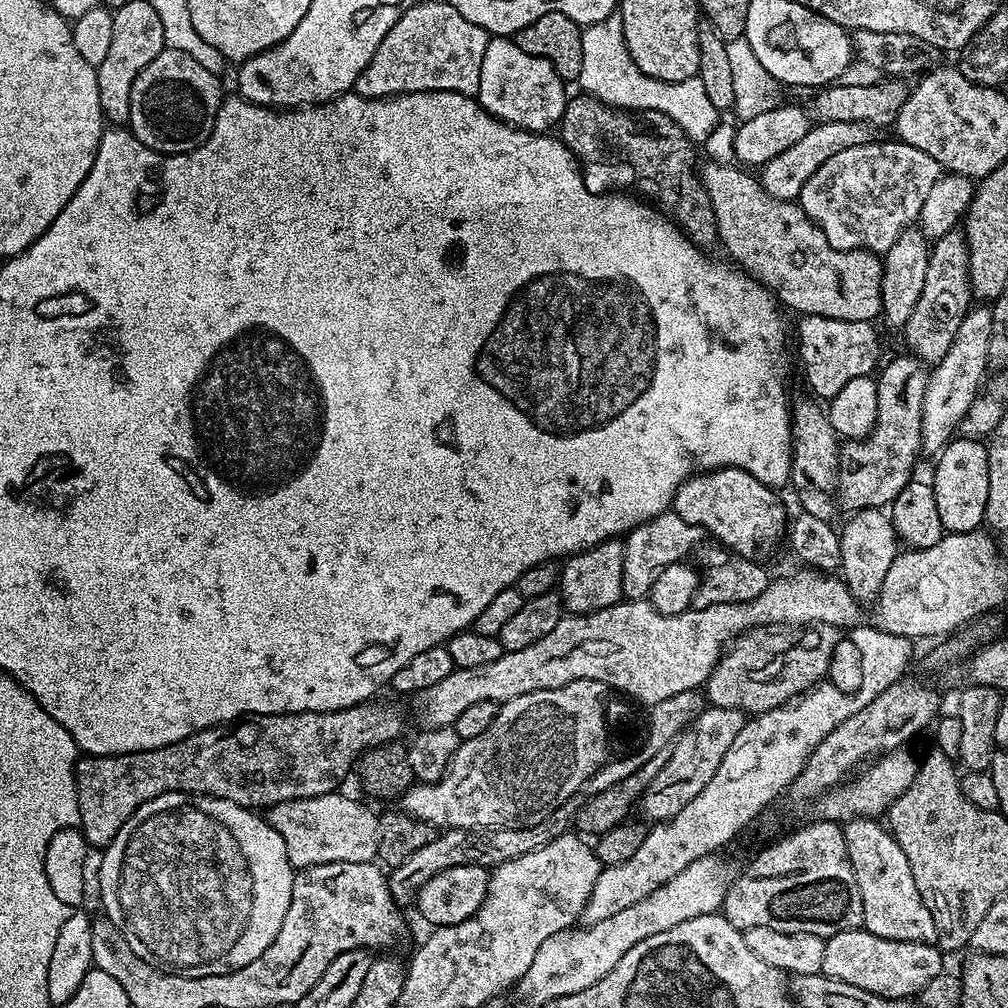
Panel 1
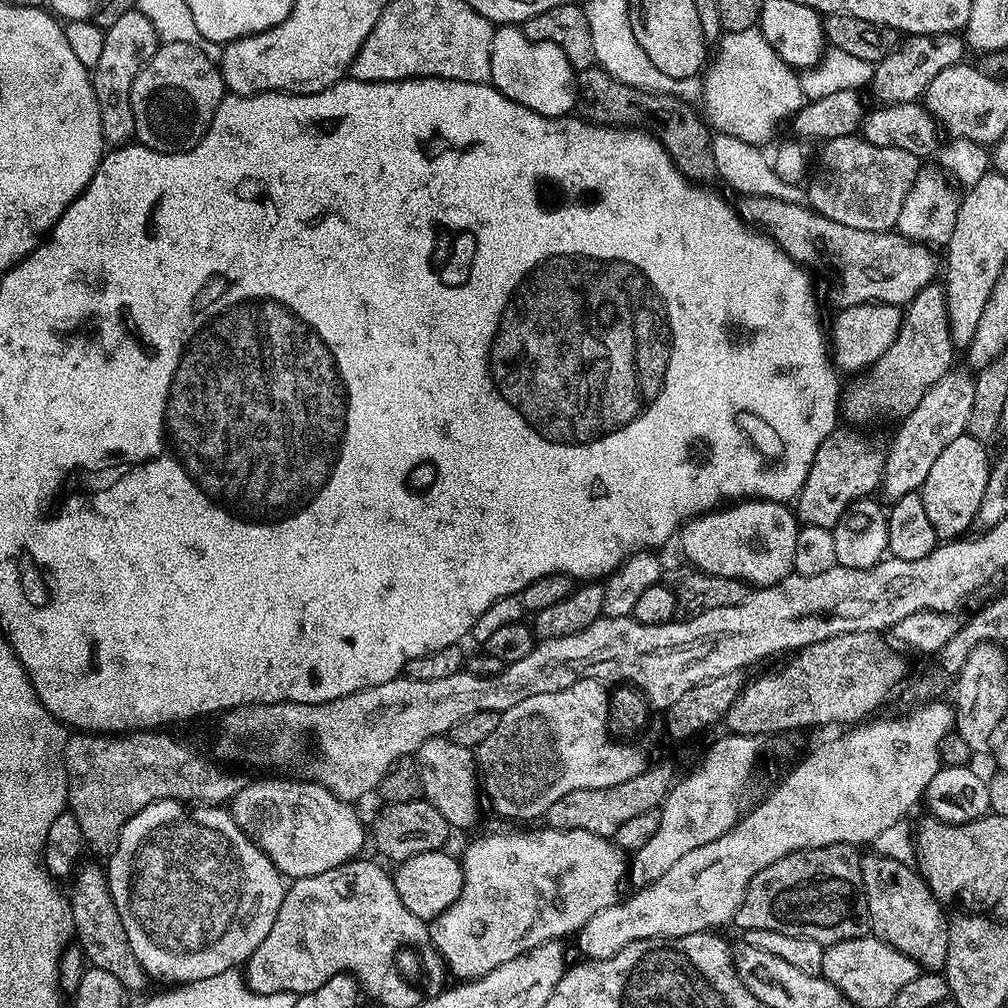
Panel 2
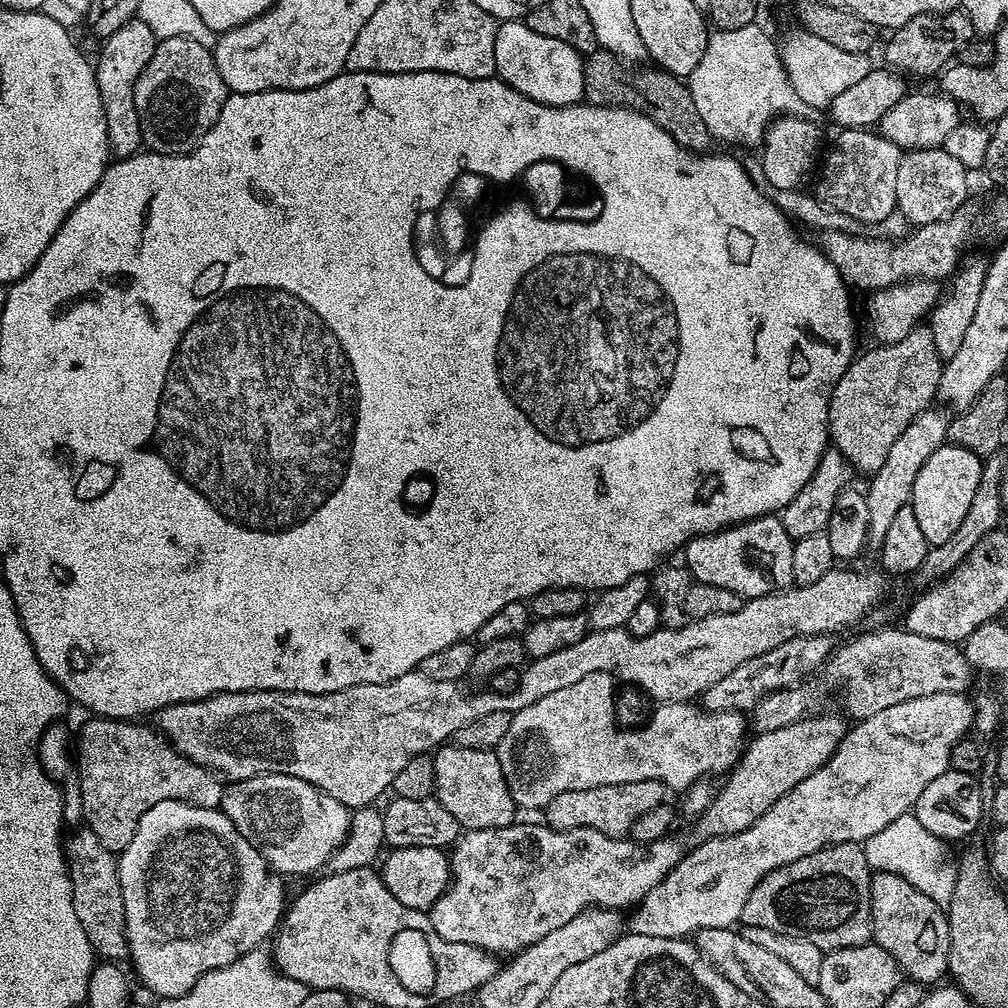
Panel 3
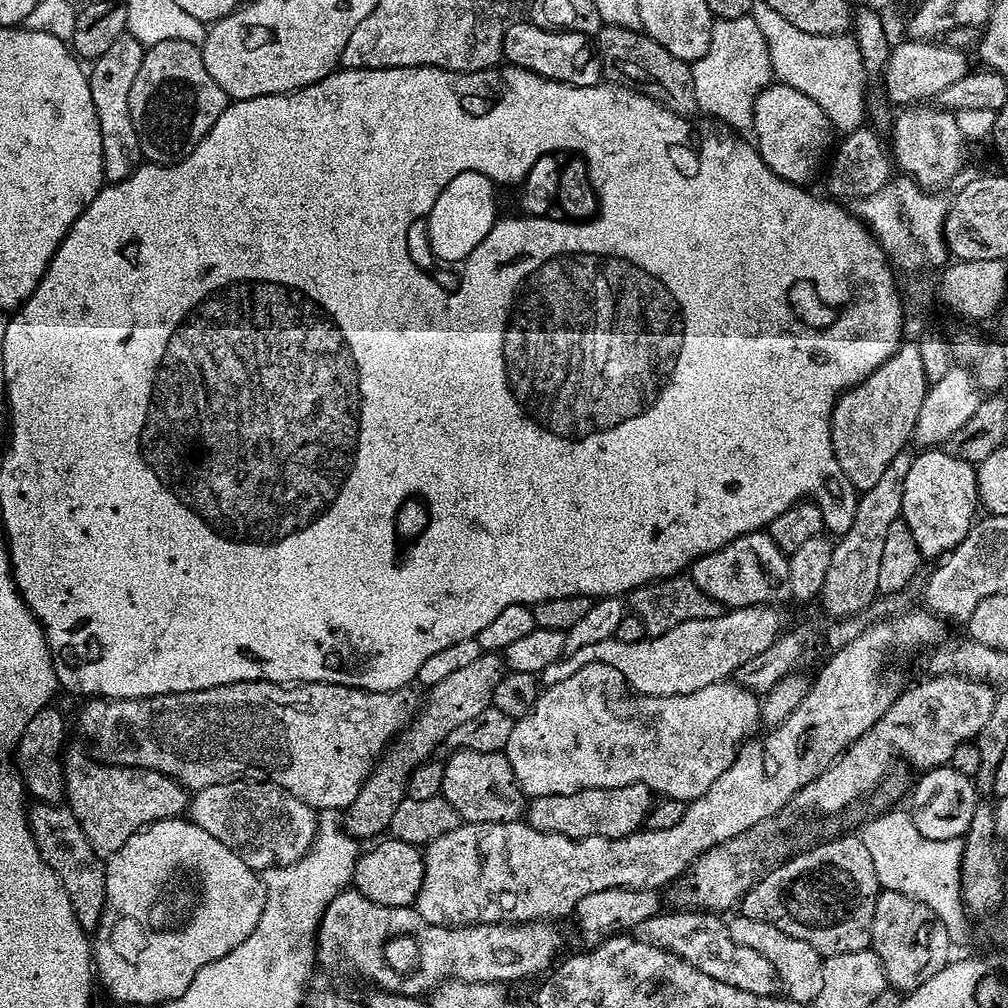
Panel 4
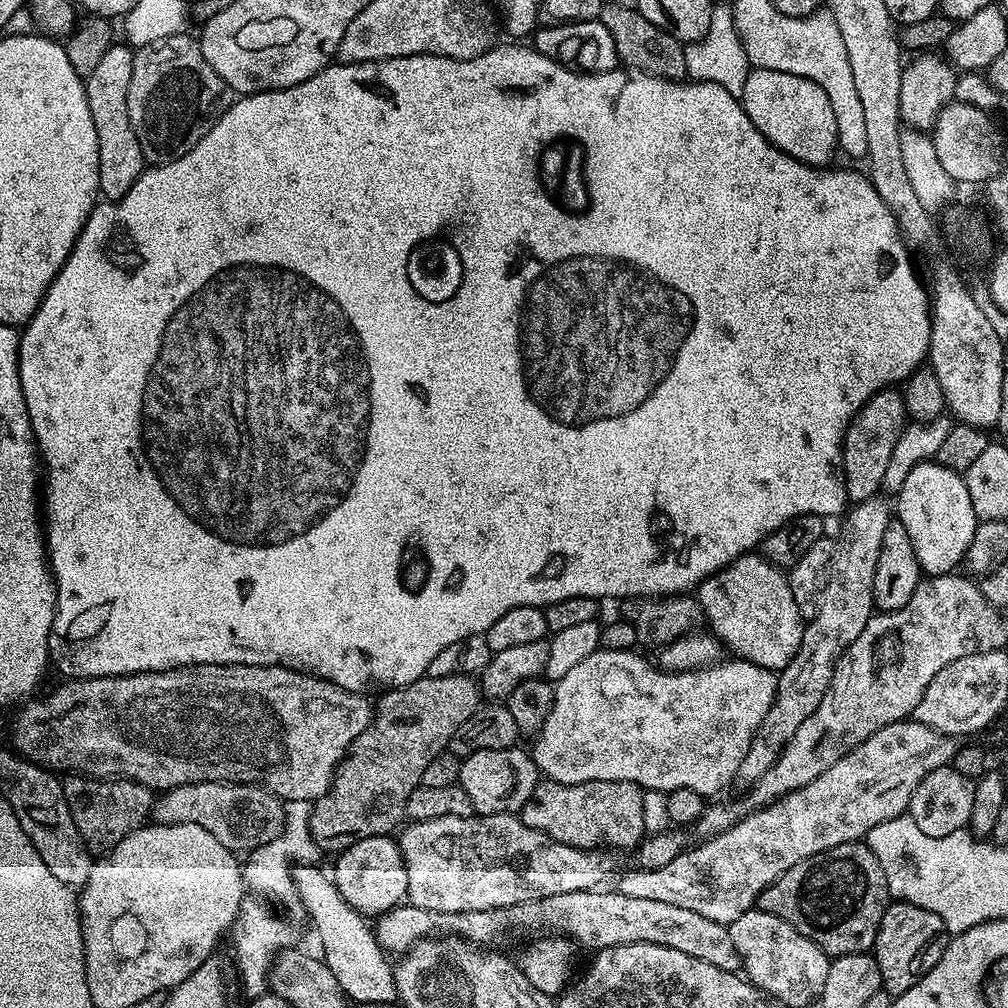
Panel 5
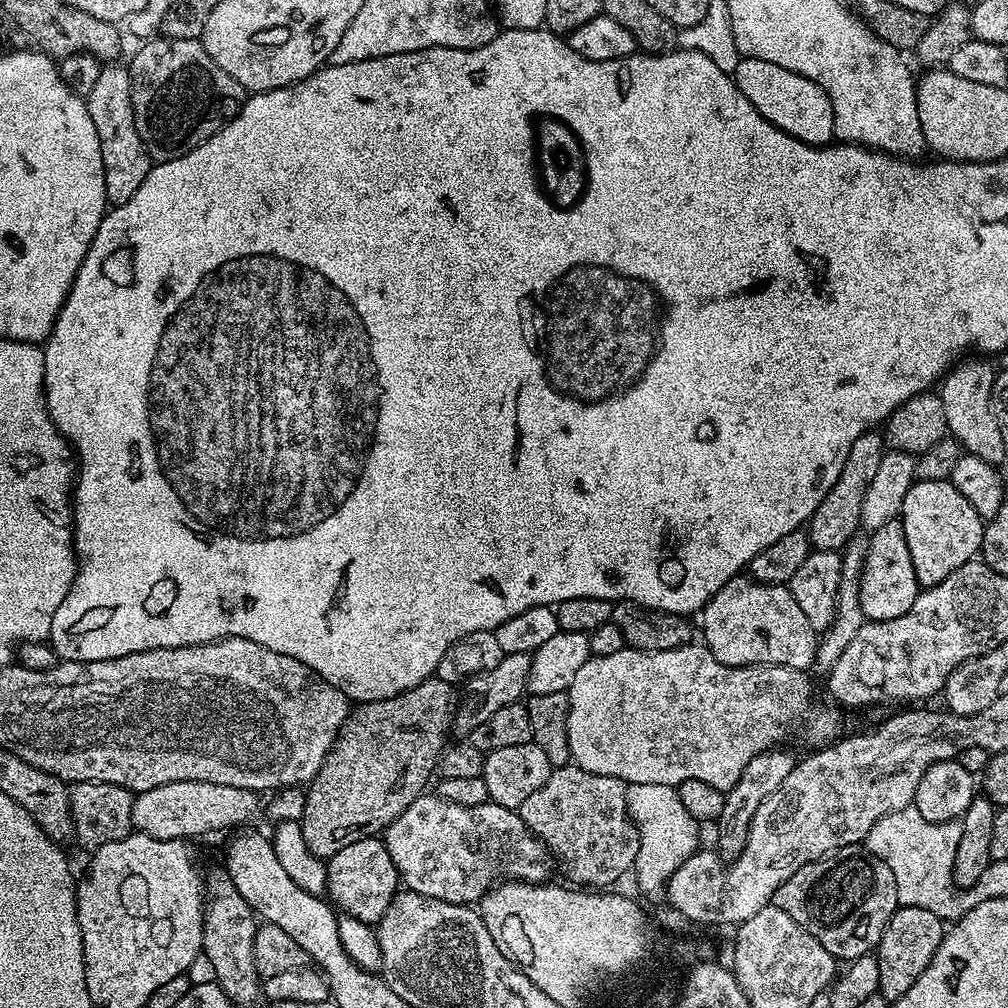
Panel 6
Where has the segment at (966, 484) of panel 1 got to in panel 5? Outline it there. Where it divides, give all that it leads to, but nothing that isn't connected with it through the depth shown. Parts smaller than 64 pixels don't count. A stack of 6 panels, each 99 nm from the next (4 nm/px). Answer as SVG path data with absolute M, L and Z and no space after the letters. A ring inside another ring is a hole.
M935 459L924 460L910 470L902 490L895 493L894 516L906 526L914 554L918 554L920 571L928 576L947 576L959 569L959 564L961 567L978 523L963 475L937 464Z

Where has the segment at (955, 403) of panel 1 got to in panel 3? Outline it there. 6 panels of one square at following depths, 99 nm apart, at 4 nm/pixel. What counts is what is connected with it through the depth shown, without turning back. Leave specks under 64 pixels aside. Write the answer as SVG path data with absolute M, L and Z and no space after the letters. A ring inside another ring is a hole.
M929 410L918 414L914 422L910 424L898 436L898 442L890 446L890 454L886 454L886 462L871 477L872 480L866 487L866 510L870 510L870 526L868 527L867 547L879 550L882 542L886 542L886 533L890 527L894 514L898 510L909 507L912 491L914 490L914 478L918 478L918 470L926 463L926 458L934 454L934 450L941 448L948 440L949 417L944 417L937 410Z

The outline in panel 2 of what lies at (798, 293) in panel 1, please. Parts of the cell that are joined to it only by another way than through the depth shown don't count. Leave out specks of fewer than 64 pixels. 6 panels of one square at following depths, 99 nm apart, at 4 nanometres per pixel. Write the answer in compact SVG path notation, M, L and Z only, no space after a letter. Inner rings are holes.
M745 195L738 204L740 219L748 226L757 224L763 233L777 248L799 264L805 270L817 272L824 279L828 287L828 300L833 309L839 310L858 306L859 304L894 304L907 305L924 289L927 284L933 283L936 268L928 264L929 249L923 245L908 240L898 231L875 232L874 230L854 230L854 226L842 226L842 222L834 222L822 214L818 214L807 203L779 201L778 198L766 196Z

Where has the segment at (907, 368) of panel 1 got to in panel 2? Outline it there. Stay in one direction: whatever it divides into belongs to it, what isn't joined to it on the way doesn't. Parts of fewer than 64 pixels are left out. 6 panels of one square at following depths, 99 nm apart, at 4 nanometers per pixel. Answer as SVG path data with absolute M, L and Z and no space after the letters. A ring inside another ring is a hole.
M837 426L833 432L818 446L814 454L814 462L804 479L804 485L800 488L800 495L794 504L794 511L801 525L822 526L823 528L835 529L836 523L844 517L848 507L873 495L872 491L879 489L884 482L884 459L885 449L876 440L855 432L852 428Z

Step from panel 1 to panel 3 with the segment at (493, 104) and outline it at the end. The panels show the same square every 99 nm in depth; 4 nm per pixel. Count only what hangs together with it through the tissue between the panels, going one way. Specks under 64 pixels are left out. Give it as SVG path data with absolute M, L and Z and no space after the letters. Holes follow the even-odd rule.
M506 20L497 27L494 38L496 76L539 104L553 104L560 108L563 104L581 103L586 96L584 61L585 57L577 48L530 30L527 22Z

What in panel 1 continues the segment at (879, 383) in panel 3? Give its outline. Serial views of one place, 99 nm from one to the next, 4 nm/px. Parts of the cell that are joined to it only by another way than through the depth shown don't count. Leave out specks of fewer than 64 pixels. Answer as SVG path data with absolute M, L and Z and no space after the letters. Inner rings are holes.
M953 230L942 234L942 238L938 238L931 245L922 294L919 295L909 320L902 327L904 340L908 343L907 351L923 361L925 365L939 364L942 358L946 358L946 350L950 350L950 342L954 342L954 334L958 334L958 326L962 326L962 318L966 318L973 304L972 283L968 277L968 240L963 231Z

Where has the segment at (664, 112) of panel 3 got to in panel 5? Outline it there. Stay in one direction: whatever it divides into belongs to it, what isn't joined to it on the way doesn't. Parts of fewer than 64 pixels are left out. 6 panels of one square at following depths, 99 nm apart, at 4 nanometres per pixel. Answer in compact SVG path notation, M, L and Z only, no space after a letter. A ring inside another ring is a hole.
M608 2L601 7L598 19L610 32L610 38L614 38L616 59L625 69L677 82L683 81L688 76L685 45L674 39L669 32L663 32L650 22L646 22L646 18L642 18L642 14L636 11L635 7L627 8Z

